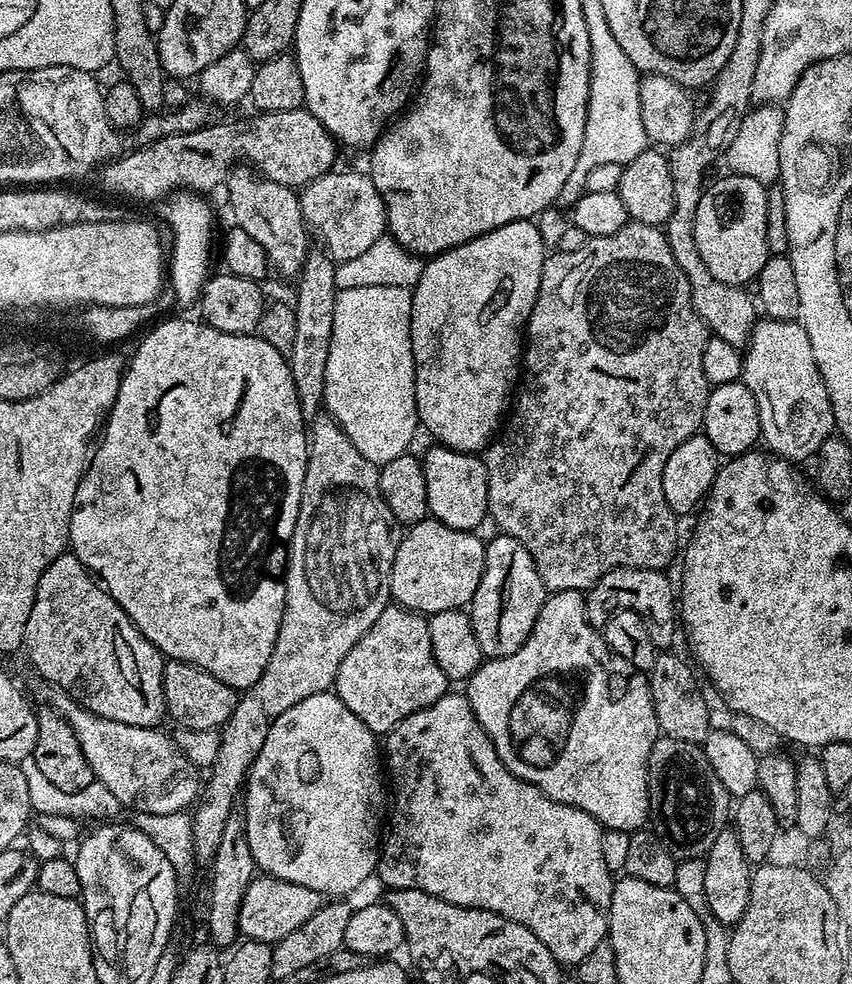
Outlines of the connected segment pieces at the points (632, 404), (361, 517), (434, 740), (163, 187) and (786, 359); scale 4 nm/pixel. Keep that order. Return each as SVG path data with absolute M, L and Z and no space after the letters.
M629 222L614 234L589 238L582 250L556 250L545 255L540 289L526 325L526 347L522 352L522 383L519 385L514 407L507 417L506 427L499 433L498 438L493 439L488 445L482 459L488 475L488 516L500 527L497 529L503 535L514 538L522 542L522 546L526 546L549 593L562 590L584 592L590 584L588 568L664 570L675 556L677 559L678 516L670 510L666 502L662 478L666 470L666 458L670 458L670 454L674 454L674 450L678 450L678 446L682 446L686 438L697 435L704 422L704 407L710 386L706 382L706 374L702 374L702 350L706 350L709 335L704 320L692 308L690 282L678 266L678 262L674 262L674 254L670 250L668 240L657 225Z
M328 414L317 415L310 424L306 478L302 482L298 518L288 546L288 567L284 577L284 613L278 626L278 638L274 642L270 662L266 662L266 670L262 670L262 678L258 678L254 686L243 689L234 706L234 714L230 714L223 728L219 729L218 758L214 758L211 768L207 769L206 779L202 784L202 799L195 805L190 816L193 850L197 861L211 862L214 858L218 842L222 839L222 830L226 830L226 818L234 814L232 803L235 800L237 803L241 795L248 779L248 769L251 768L254 758L258 758L258 750L262 750L262 742L266 742L270 726L274 726L277 718L286 714L290 706L298 706L302 698L327 692L335 685L342 658L346 658L346 654L354 650L362 634L366 634L366 630L370 630L370 626L378 622L378 614L382 614L382 610L388 607L392 600L390 578L394 554L400 545L401 535L401 525L397 524L394 514L390 514L386 498L382 498L378 465L362 458L362 453L354 447L354 442L350 442L336 419Z
M455 690L449 691L438 702L402 718L398 726L394 726L387 733L382 748L386 753L386 772L390 777L390 792L396 795L396 809L392 812L392 821L387 821L386 831L380 845L380 862L376 865L375 875L385 884L385 889L413 888L422 890L431 896L442 898L451 904L466 906L467 908L481 908L487 912L498 914L502 918L510 918L510 922L518 922L518 926L526 926L550 954L562 966L575 966L598 946L598 942L605 940L608 934L608 915L610 914L610 898L614 873L608 869L602 858L602 834L604 828L586 810L578 810L574 806L566 806L562 802L554 802L542 790L538 790L530 782L518 778L498 758L498 750L494 742L486 734L486 730L478 722L474 710L470 706L467 695L460 696Z
M305 107L294 110L278 110L277 112L260 112L248 116L245 120L236 120L233 124L205 123L193 132L179 132L173 136L163 136L161 140L145 143L144 148L137 152L125 151L114 160L103 165L100 180L108 192L116 196L125 196L128 200L156 200L163 201L171 196L174 190L191 190L194 193L208 194L211 188L225 183L230 169L237 162L247 162L255 168L261 176L270 178L282 186L293 190L303 189L304 185L317 180L327 172L333 171L336 164L336 146L338 140L324 128L314 114L310 114Z
M767 318L757 319L756 324L752 327L752 336L749 338L746 347L743 349L744 354L744 375L742 382L754 394L754 402L758 406L758 418L760 419L760 434L767 451L780 456L783 460L789 462L800 462L796 460L811 461L816 456L819 447L822 446L829 436L833 435L836 419L834 410L830 406L830 394L826 394L826 386L822 382L822 374L818 370L818 362L814 362L814 350L810 350L810 338L806 334L803 324L795 320L770 320Z

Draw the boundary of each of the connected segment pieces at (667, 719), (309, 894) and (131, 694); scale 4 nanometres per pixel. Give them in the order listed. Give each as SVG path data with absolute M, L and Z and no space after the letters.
M672 650L661 651L656 657L654 666L646 674L656 721L663 735L678 738L678 742L703 745L704 739L713 730L710 726L710 704L709 701L704 701L704 696L696 685L697 673L693 665L687 659L684 661L682 657L675 656L674 653Z
M267 874L257 875L256 879L250 882L242 898L238 914L240 936L273 945L276 941L286 938L286 934L298 930L298 926L302 926L302 922L307 922L310 914L314 914L314 910L318 910L321 903L320 893L306 886L298 886L294 882L279 880Z
M65 550L61 556L54 558L54 562L50 562L50 566L46 566L42 578L38 578L38 586L34 594L34 610L30 610L30 618L26 618L22 648L23 651L28 651L29 662L36 667L37 672L44 679L49 680L47 683L51 687L58 688L61 692L67 692L73 700L77 700L86 710L90 710L102 718L110 718L114 722L126 722L126 726L142 726L144 729L155 728L161 723L160 719L165 719L164 695L162 694L162 670L166 663L165 657L160 649L153 646L136 629L136 624L122 610L122 606L118 606L118 602L111 596L103 583L93 573L89 572L88 567L70 550Z

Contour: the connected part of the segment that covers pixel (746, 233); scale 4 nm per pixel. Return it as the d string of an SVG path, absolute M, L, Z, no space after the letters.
M724 174L721 180L716 180L705 187L702 194L702 202L698 202L698 214L694 214L694 242L698 242L698 254L702 254L702 262L706 262L706 270L718 278L718 282L726 282L737 286L748 286L760 275L762 266L766 266L768 261L768 247L766 246L766 202L768 201L768 188L765 185L754 182L754 178L737 176L735 174Z

